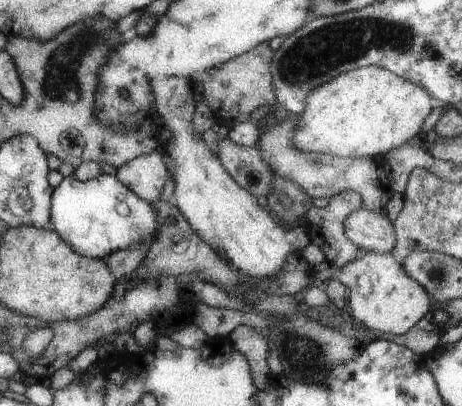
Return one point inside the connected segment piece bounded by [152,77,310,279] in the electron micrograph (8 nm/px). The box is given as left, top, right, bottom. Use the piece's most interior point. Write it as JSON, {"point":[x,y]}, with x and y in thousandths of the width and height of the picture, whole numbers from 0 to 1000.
{"point":[487,530]}

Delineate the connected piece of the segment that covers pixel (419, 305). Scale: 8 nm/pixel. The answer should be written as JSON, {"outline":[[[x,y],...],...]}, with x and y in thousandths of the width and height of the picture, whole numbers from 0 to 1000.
{"outline":[[[797,618],[784,635],[766,638],[732,663],[727,687],[740,695],[762,690],[762,700],[753,700],[762,786],[781,808],[872,825],[931,764],[926,717],[879,670],[846,621],[823,626]]]}

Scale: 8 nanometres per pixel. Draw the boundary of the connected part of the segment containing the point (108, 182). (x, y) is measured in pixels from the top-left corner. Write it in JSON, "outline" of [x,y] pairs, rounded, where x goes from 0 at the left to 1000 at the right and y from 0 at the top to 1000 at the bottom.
{"outline":[[[221,426],[186,448],[152,431],[115,463],[108,559],[180,633],[229,638],[297,603],[323,611],[346,557],[333,507],[281,468],[251,431]]]}

